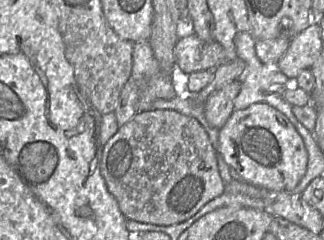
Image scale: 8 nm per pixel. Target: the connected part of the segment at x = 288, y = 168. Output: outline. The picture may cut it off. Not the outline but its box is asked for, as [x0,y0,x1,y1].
[217,103,308,191]

